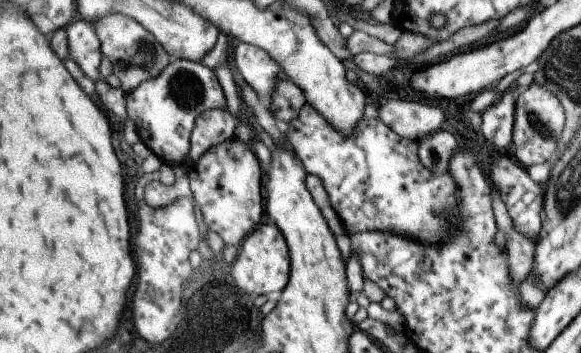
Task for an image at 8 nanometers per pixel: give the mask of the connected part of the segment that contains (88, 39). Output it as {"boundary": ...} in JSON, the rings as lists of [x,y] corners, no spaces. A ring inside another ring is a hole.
{"boundary":[[[81,18],[67,30],[71,58],[96,82],[101,78],[101,62],[104,60],[102,42],[92,22]]]}

